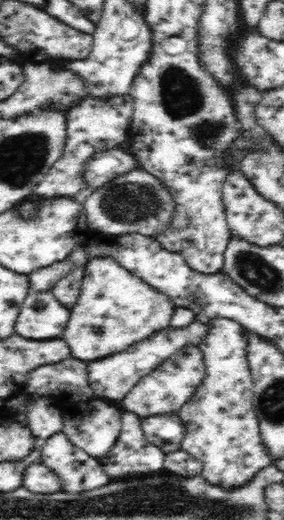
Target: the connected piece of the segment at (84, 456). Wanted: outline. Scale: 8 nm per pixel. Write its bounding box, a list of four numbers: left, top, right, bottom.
[40,433,111,493]

